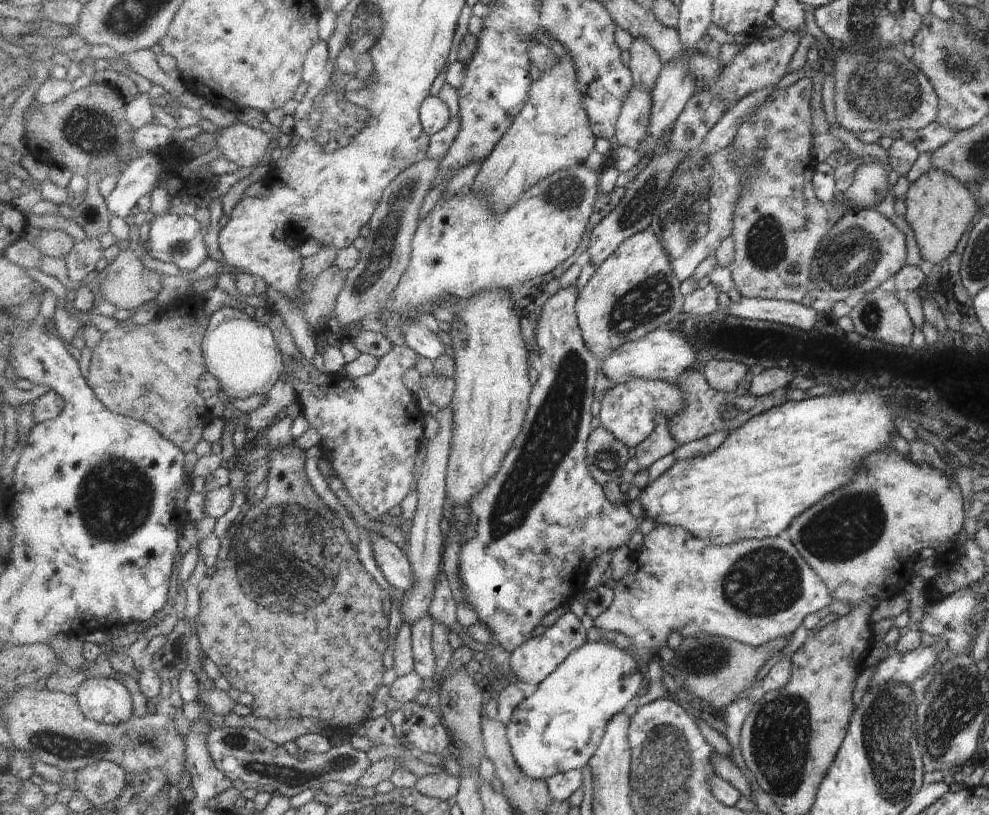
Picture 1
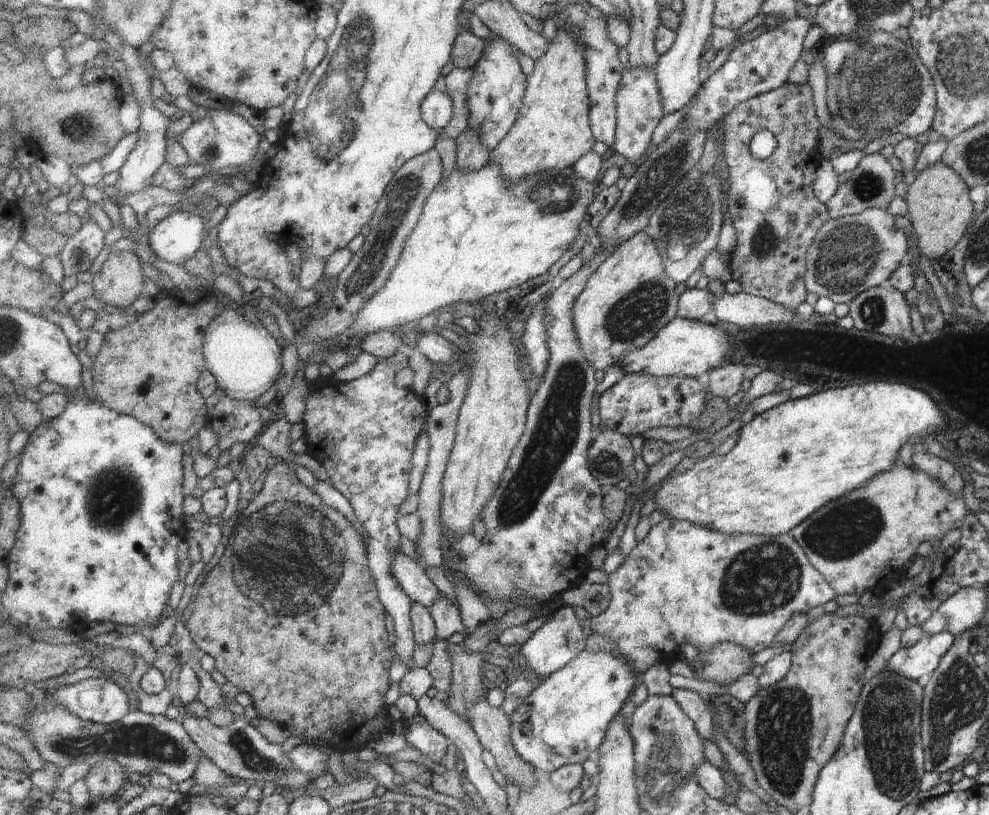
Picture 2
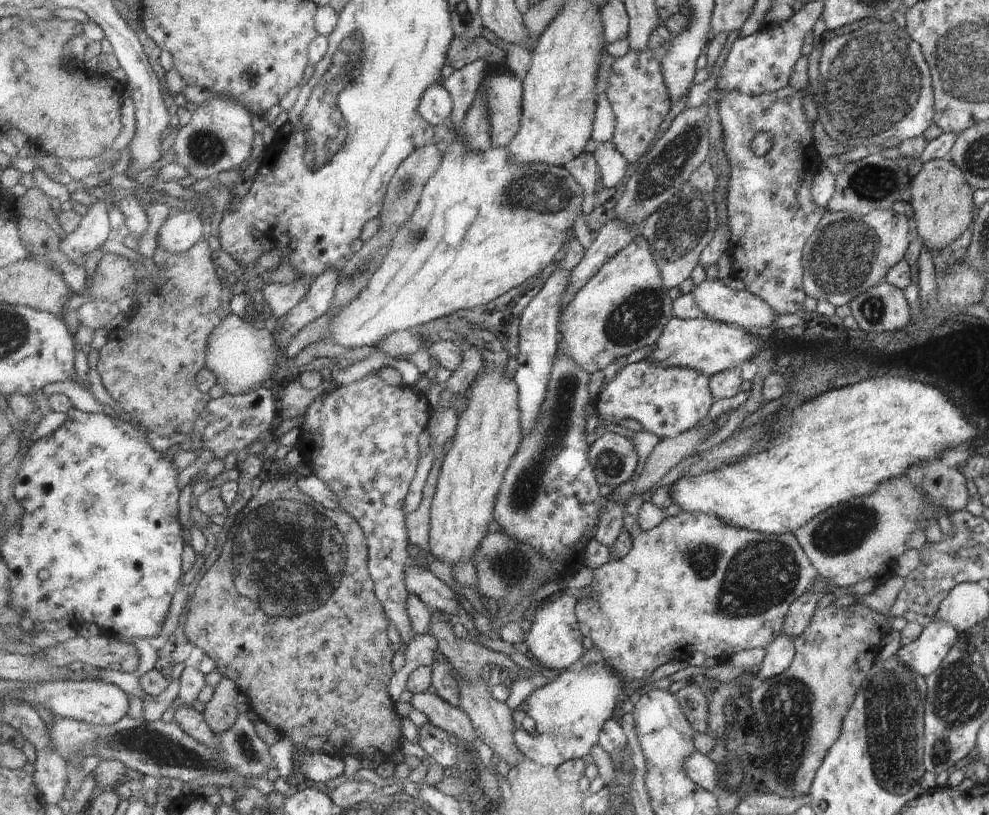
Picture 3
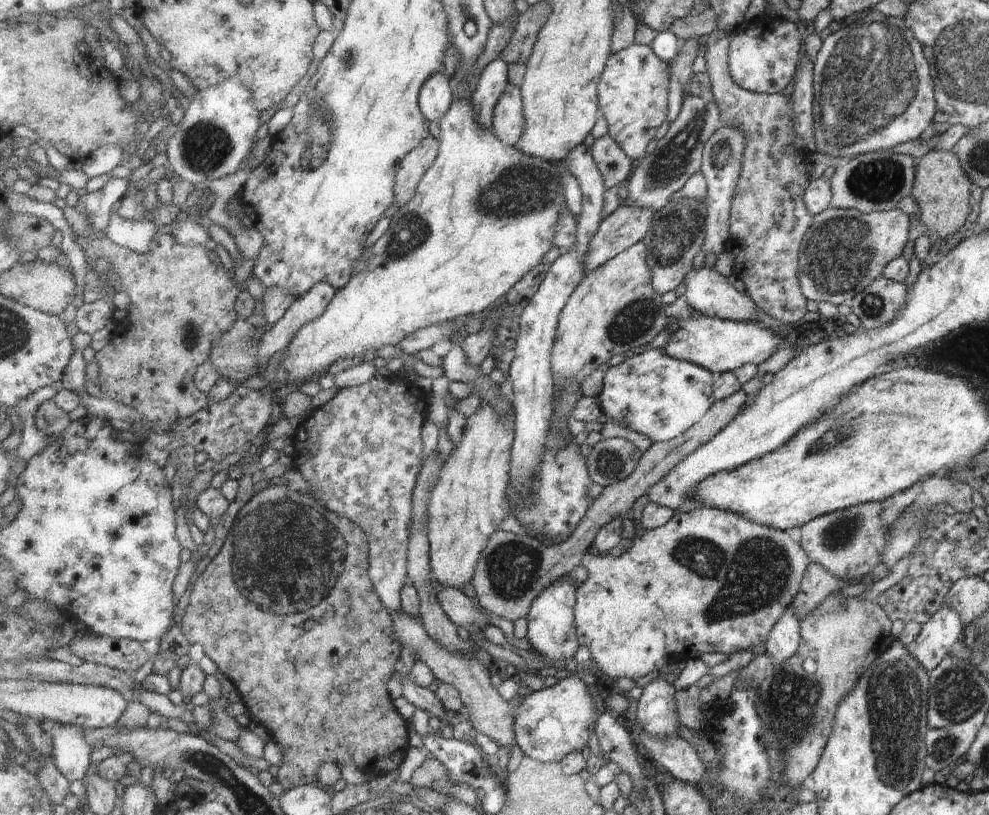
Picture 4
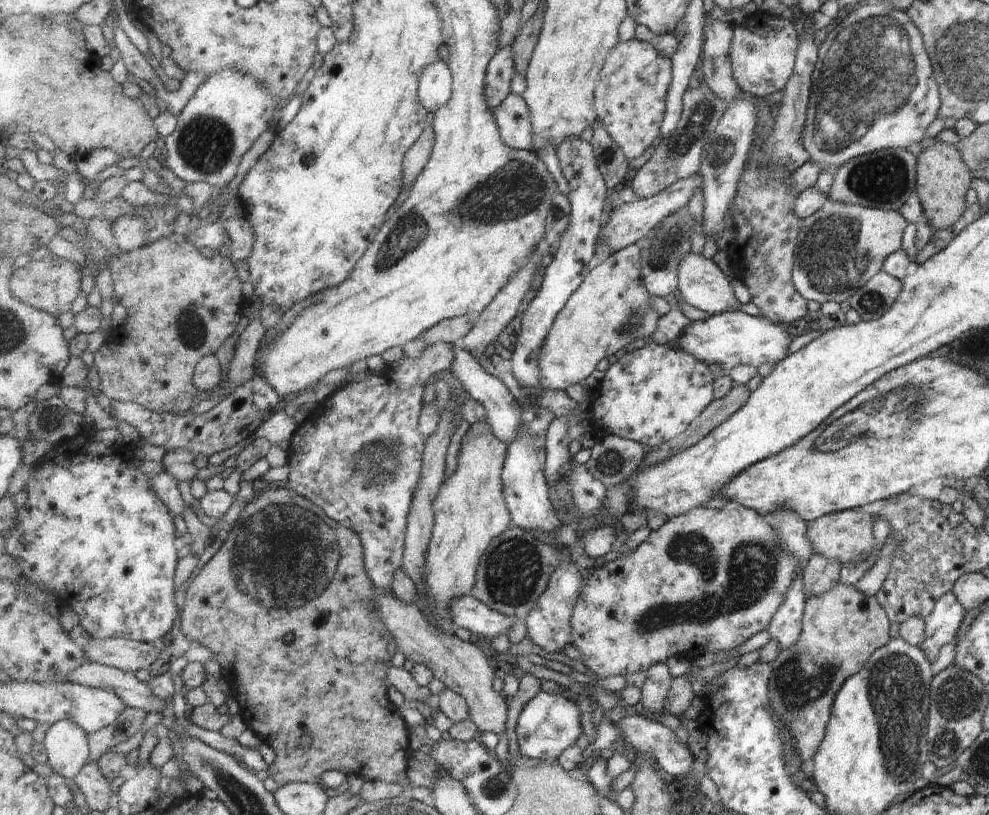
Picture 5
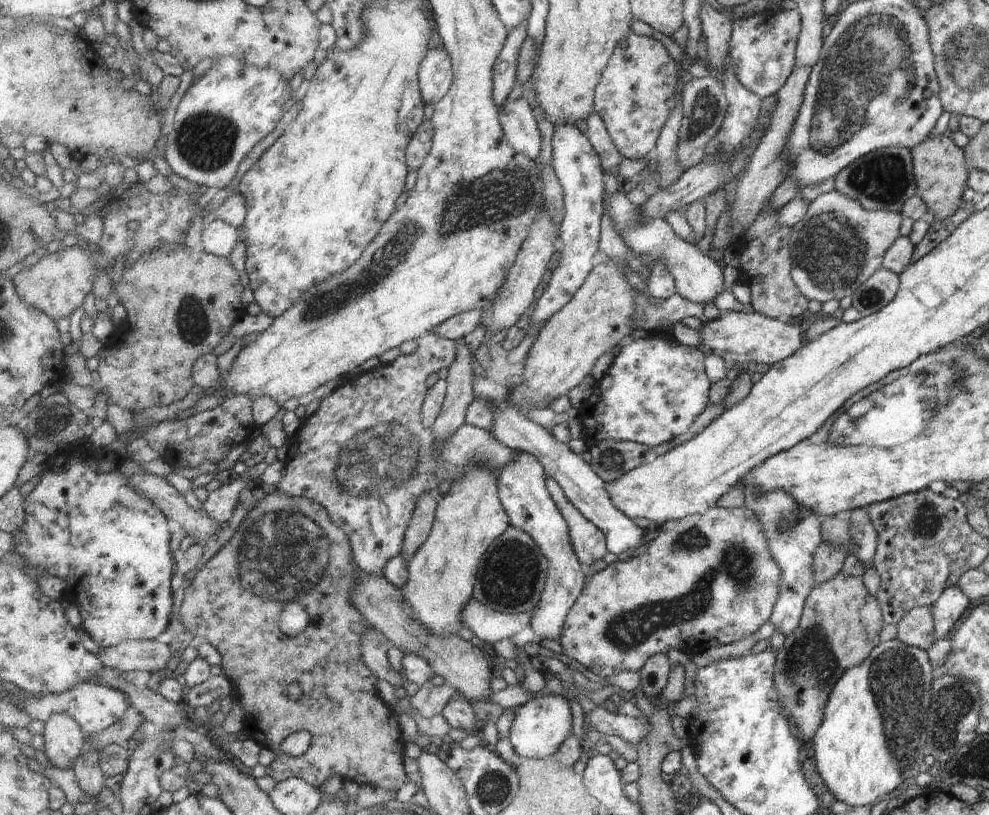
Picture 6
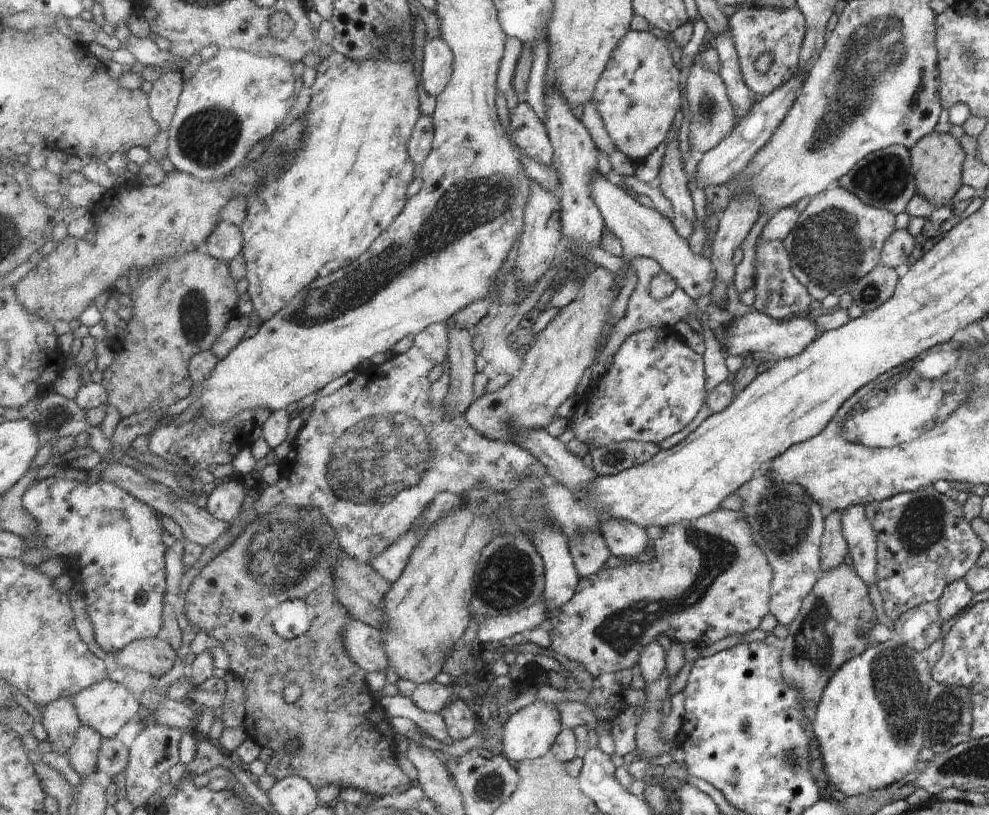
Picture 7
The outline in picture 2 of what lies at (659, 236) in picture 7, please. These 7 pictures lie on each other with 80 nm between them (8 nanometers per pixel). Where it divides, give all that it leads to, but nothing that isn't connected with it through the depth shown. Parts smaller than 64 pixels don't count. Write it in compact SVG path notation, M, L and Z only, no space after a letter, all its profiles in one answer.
M745 292L714 296L714 313L718 320L741 325L766 325L767 323L801 323L797 321L797 309L785 308L769 299Z

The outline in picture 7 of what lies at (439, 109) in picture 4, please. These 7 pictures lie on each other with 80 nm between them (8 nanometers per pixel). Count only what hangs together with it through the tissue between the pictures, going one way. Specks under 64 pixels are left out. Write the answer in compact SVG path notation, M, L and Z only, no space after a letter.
M441 36L426 41L423 46L423 64L420 77L423 89L437 98L443 94L452 80L455 58L448 42Z

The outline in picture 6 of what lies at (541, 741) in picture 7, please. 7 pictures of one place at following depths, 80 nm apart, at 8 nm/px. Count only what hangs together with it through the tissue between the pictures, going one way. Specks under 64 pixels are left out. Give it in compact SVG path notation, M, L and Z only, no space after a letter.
M550 692L529 700L515 714L508 738L517 756L534 760L549 758L561 749L561 744L573 732L573 710L569 702Z

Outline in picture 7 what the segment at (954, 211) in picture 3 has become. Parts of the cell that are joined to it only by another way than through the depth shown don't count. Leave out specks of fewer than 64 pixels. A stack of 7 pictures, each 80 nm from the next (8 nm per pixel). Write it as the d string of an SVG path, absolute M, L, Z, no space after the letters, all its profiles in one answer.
M933 130L926 136L923 136L920 140L917 140L915 145L912 145L911 148L908 149L908 156L911 175L913 176L914 186L916 187L918 196L929 200L931 203L935 203L936 207L941 206L940 204L937 204L941 199L951 199L953 197L958 190L958 187L961 185L961 164L967 157L957 139L949 133L941 133Z

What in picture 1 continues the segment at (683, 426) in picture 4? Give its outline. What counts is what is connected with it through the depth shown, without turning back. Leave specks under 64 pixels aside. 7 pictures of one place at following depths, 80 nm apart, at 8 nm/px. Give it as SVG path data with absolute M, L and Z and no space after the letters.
M633 379L623 384L618 384L609 390L601 400L601 410L599 418L601 424L609 429L623 444L626 444L630 449L636 451L637 447L653 434L655 427L655 414L661 412L667 419L671 418L675 413L678 413L683 407L684 394L680 389L680 385L672 385L670 381L662 380L645 380Z

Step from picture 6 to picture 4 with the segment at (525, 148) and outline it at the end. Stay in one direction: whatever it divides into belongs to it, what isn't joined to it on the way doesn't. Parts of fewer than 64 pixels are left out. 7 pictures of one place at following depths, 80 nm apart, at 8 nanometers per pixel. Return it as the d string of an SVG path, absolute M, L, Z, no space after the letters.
M509 84L494 111L494 130L501 142L516 147L524 137L526 125L522 90Z

